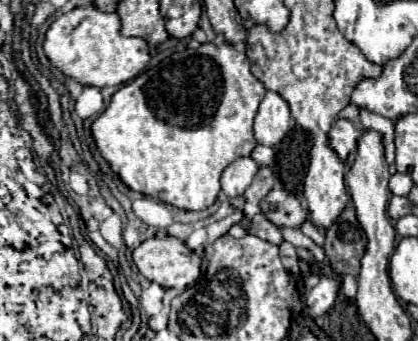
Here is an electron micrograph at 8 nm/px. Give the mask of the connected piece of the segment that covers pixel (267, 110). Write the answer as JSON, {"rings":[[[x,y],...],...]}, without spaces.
{"rings":[[[267,91],[267,95],[263,97],[259,105],[259,113],[253,125],[257,143],[275,147],[291,129],[289,119],[291,119],[291,113],[289,113],[289,105],[285,103],[285,99],[279,93]]]}

